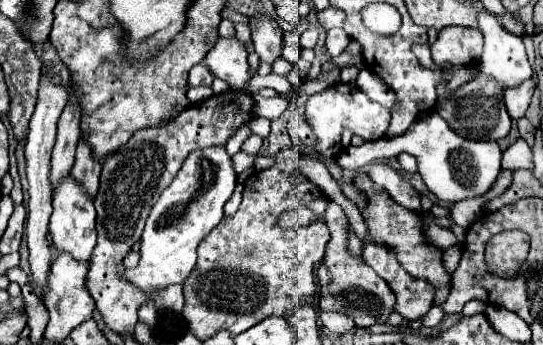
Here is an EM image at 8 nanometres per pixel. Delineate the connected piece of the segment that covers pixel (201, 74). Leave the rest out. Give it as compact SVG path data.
M198 63L192 67L190 77L188 77L188 87L200 87L200 85L212 85L214 75L208 71L206 65Z

